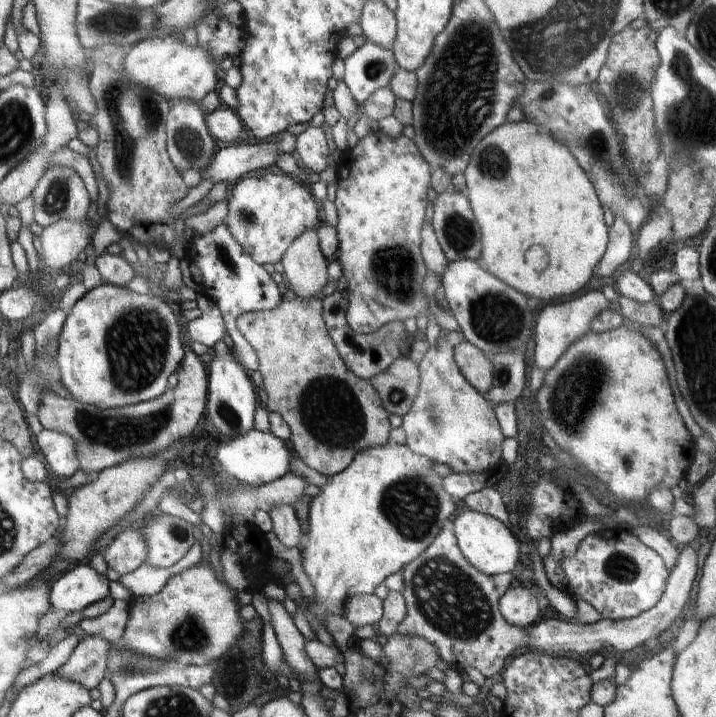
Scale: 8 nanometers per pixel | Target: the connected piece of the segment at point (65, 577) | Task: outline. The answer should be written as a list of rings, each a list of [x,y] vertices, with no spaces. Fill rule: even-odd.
[[[89,563],[69,567],[53,583],[53,608],[68,614],[85,611],[112,594],[110,581]]]

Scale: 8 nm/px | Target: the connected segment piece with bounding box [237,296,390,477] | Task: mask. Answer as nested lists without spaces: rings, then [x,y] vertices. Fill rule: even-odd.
[[[312,298],[308,302],[300,300],[284,300],[274,310],[249,312],[242,314],[237,322],[238,330],[249,340],[250,346],[257,351],[258,370],[262,375],[266,402],[263,406],[268,412],[282,416],[291,430],[290,448],[308,468],[330,477],[348,469],[358,453],[372,446],[388,443],[388,416],[382,406],[381,395],[374,390],[372,383],[361,379],[346,366],[345,360],[338,354],[325,320],[322,320],[322,302]]]

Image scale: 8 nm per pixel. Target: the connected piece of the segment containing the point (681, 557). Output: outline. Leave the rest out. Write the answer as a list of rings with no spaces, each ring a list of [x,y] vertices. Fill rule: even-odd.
[[[449,525],[420,557],[414,558],[413,562],[400,570],[404,581],[401,593],[405,598],[406,616],[398,624],[397,632],[428,640],[436,654],[440,654],[451,669],[461,673],[464,672],[464,666],[472,666],[485,677],[498,674],[504,668],[504,658],[520,646],[534,652],[554,654],[555,657],[564,657],[574,652],[587,656],[604,652],[612,646],[618,652],[628,652],[636,646],[648,644],[674,622],[678,625],[685,611],[698,566],[696,552],[692,547],[686,547],[686,550],[679,547],[678,552],[665,596],[661,597],[657,606],[637,617],[619,621],[604,618],[600,622],[586,625],[563,618],[548,618],[544,622],[538,620],[533,626],[518,628],[498,612],[498,600],[510,588],[512,574],[487,575],[479,571],[465,557]]]

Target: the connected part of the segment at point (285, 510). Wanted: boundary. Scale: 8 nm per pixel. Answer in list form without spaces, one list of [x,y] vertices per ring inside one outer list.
[[[278,504],[269,512],[273,523],[274,534],[282,542],[282,546],[299,547],[300,536],[303,535],[300,523],[296,517],[294,506],[290,504]]]

